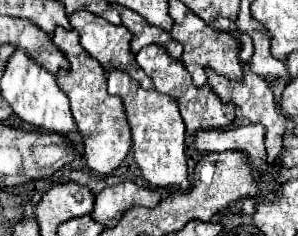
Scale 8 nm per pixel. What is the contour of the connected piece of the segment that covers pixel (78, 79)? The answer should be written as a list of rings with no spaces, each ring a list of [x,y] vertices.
[[[56,28],[52,34],[52,40],[66,54],[70,62],[70,68],[62,70],[56,78],[60,88],[70,96],[70,108],[72,108],[74,120],[78,124],[78,130],[84,136],[86,164],[90,166],[90,170],[98,174],[110,174],[122,164],[122,160],[126,158],[132,146],[130,126],[126,124],[126,112],[122,108],[122,100],[108,94],[106,72],[90,54],[86,54],[84,48],[80,48],[78,32]]]

